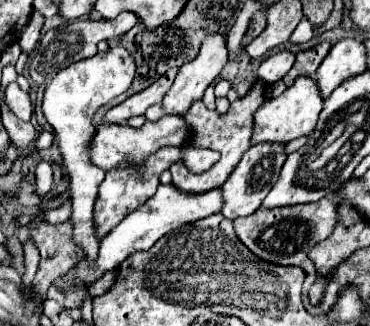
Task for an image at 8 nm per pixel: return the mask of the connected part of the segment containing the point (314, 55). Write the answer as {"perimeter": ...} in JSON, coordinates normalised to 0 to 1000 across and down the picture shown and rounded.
{"perimeter":[[[870,126],[870,132],[849,138],[849,144],[832,150],[832,156],[811,156],[811,163],[800,169],[795,206],[768,230],[762,248],[768,248],[773,261],[789,261],[805,230],[849,230],[854,212],[865,206],[870,181],[886,169],[892,144],[897,144],[892,126]]]}

